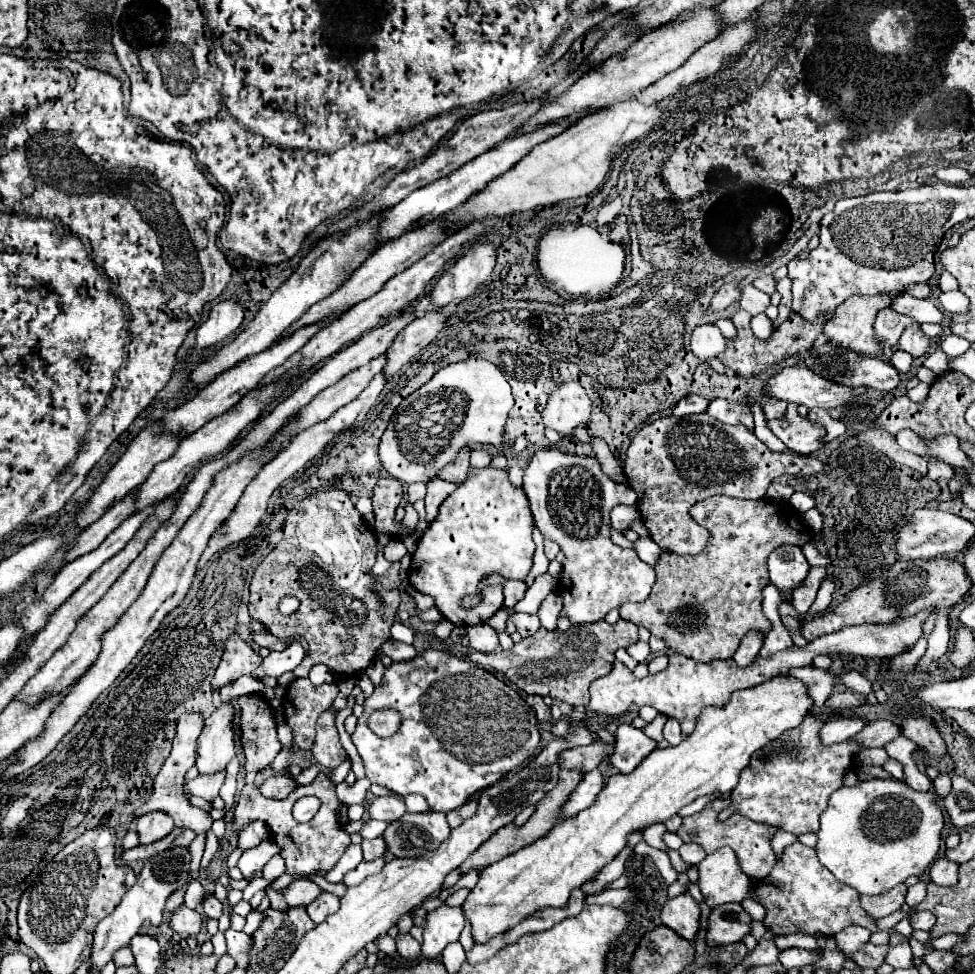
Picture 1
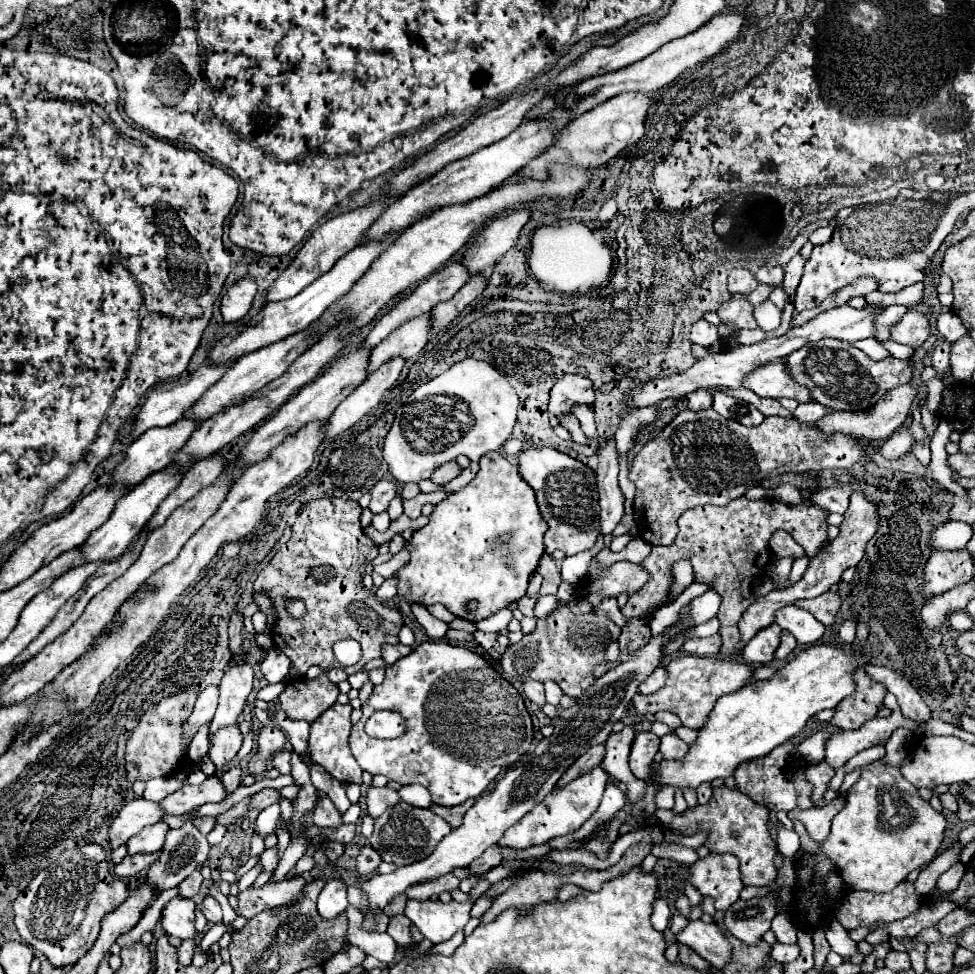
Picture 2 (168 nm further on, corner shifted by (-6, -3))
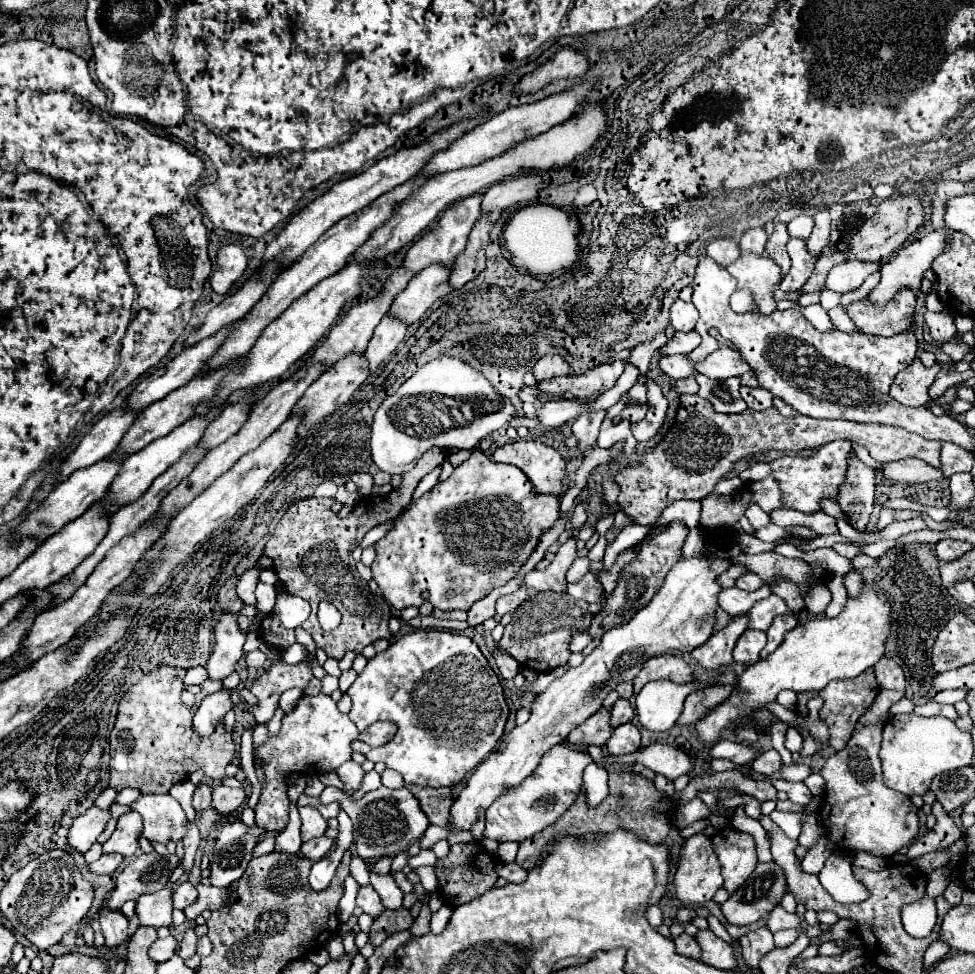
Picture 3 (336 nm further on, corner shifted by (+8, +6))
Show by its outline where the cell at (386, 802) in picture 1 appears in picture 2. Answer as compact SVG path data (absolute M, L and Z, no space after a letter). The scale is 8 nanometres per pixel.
M370 787L366 793L366 811L372 819L378 819L384 811L400 803L400 795L388 787Z

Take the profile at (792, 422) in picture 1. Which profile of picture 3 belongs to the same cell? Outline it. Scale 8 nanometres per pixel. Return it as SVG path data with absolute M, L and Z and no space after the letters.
M914 360L906 370L898 372L892 384L892 398L904 406L922 406L930 402L928 388L940 372L940 364L936 362L932 368L926 368L920 360Z

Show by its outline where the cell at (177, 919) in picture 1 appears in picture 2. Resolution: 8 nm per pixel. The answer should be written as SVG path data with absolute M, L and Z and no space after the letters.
M174 897L166 903L162 909L162 927L168 935L180 937L180 939L194 939L194 901Z

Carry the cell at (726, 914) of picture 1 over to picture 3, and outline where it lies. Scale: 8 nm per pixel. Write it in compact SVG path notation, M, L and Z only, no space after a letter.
M758 862L756 868L754 868L754 872L742 884L742 888L738 888L722 904L722 912L724 912L724 916L728 918L730 924L736 924L736 926L752 924L756 920L768 916L772 912L772 908L776 904L780 904L780 900L782 900L784 894L786 894L786 876L784 876L784 870L776 862Z

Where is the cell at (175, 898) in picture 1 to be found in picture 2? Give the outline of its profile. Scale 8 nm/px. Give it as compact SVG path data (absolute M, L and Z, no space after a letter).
M200 871L192 873L190 877L186 877L180 885L178 885L178 897L182 899L194 899L200 891L200 885L202 885L202 875Z

